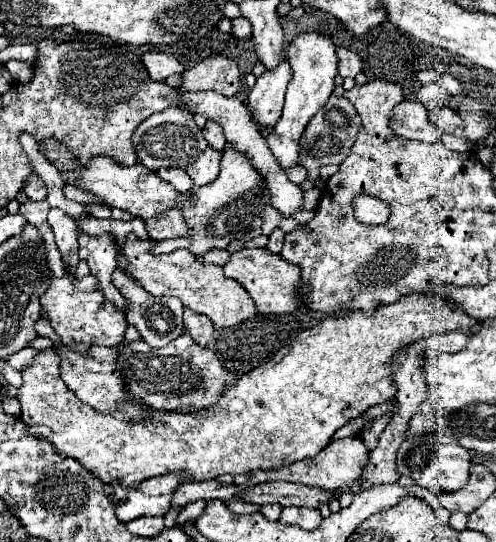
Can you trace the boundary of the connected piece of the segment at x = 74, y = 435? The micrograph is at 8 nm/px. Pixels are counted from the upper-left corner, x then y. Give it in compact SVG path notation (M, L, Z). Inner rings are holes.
M430 295L402 297L392 305L380 305L374 313L350 311L344 317L326 317L316 327L302 331L288 347L280 349L266 363L238 377L238 381L220 395L216 405L194 413L152 411L148 419L136 423L118 419L114 413L96 411L94 407L78 401L78 397L74 397L60 379L58 353L54 353L54 349L46 349L36 355L32 365L22 369L24 385L18 389L18 401L22 405L20 419L34 435L46 437L58 453L78 459L102 483L118 481L126 487L134 487L138 481L174 471L184 471L184 481L208 481L224 473L238 475L254 469L266 471L278 465L288 465L290 461L312 457L330 443L338 427L350 423L354 417L378 403L388 403L396 395L390 363L402 347L434 333L476 333L478 329L480 325L472 317L464 315L460 307Z

